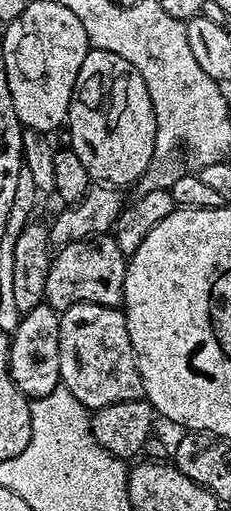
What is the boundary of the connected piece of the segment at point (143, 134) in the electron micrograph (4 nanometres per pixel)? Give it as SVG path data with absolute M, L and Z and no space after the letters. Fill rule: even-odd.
M88 50L85 61L81 65L81 73L77 73L77 85L73 89L73 97L67 114L66 130L71 130L70 150L81 157L85 169L92 180L103 185L114 185L126 188L126 183L138 184L145 173L155 148L155 114L153 101L149 101L149 89L145 89L145 81L141 81L141 73L125 61L125 57L117 57L117 53Z

